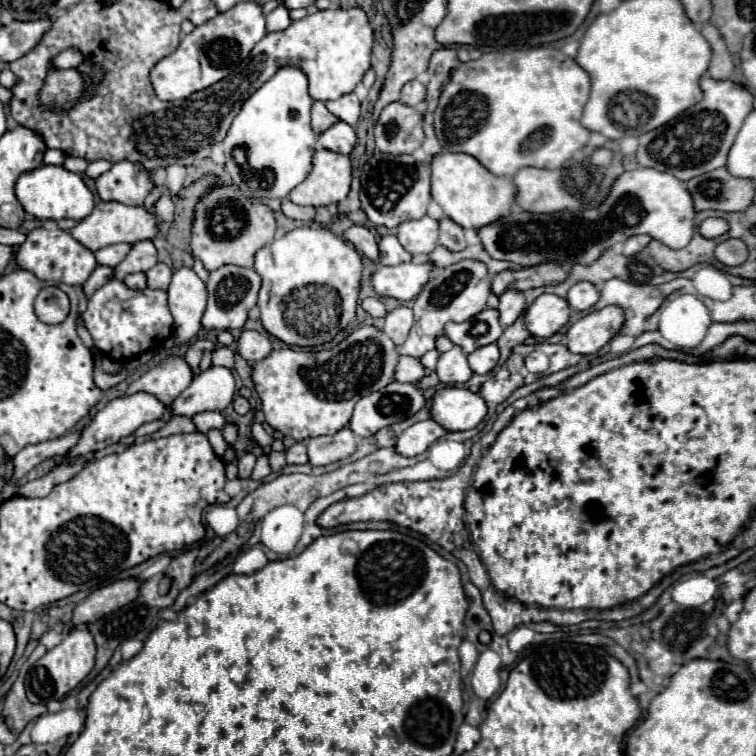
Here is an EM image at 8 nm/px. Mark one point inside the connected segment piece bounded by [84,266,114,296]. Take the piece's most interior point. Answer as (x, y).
(102, 274)

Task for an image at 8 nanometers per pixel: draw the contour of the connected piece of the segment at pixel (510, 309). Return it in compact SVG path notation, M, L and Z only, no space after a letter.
M506 290L500 296L500 306L498 306L502 328L508 328L518 316L522 316L524 314L524 308L526 308L524 294L518 292L518 290Z

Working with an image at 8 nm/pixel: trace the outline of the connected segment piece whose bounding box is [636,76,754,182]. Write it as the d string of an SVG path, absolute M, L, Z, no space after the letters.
M704 76L700 80L700 88L704 92L704 98L696 106L682 112L668 124L638 138L640 146L636 150L636 160L640 166L668 172L686 182L726 164L728 150L734 144L744 118L752 112L754 96L738 82L714 80L710 76Z

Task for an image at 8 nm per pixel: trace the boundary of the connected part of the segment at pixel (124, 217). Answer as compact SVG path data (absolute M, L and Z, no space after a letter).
M98 202L94 212L88 218L80 220L70 230L70 234L82 246L96 252L100 248L106 248L106 246L118 244L118 242L136 244L136 242L142 242L142 240L152 240L158 234L158 218L156 218L154 212L146 212L140 206L124 206L120 202Z

